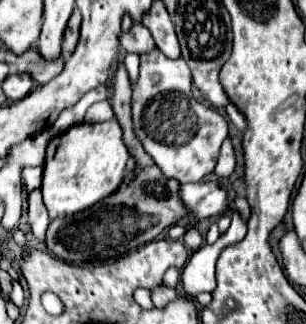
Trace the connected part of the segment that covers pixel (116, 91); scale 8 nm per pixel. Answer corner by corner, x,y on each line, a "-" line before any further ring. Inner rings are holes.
119,57
117,71
111,81
111,105
115,117
123,129
123,141
129,153
135,157
137,167
133,173
125,175
123,183
115,193
101,199
97,205
73,215
73,217
57,217
49,223
45,245
47,249
67,263
81,263
81,265
97,265
107,259
117,259
127,255
129,251
157,239
165,233
171,225
181,221
189,215
189,209
181,205
179,197
179,181
167,179
155,161
145,153
141,143
133,133
131,123
131,81
123,59

